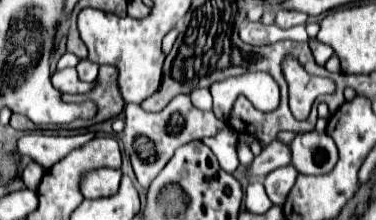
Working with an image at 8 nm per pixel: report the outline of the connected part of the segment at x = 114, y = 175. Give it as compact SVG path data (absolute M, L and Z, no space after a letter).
M101 168L85 174L81 178L81 194L83 198L105 198L117 192L121 182L121 170L115 168Z

